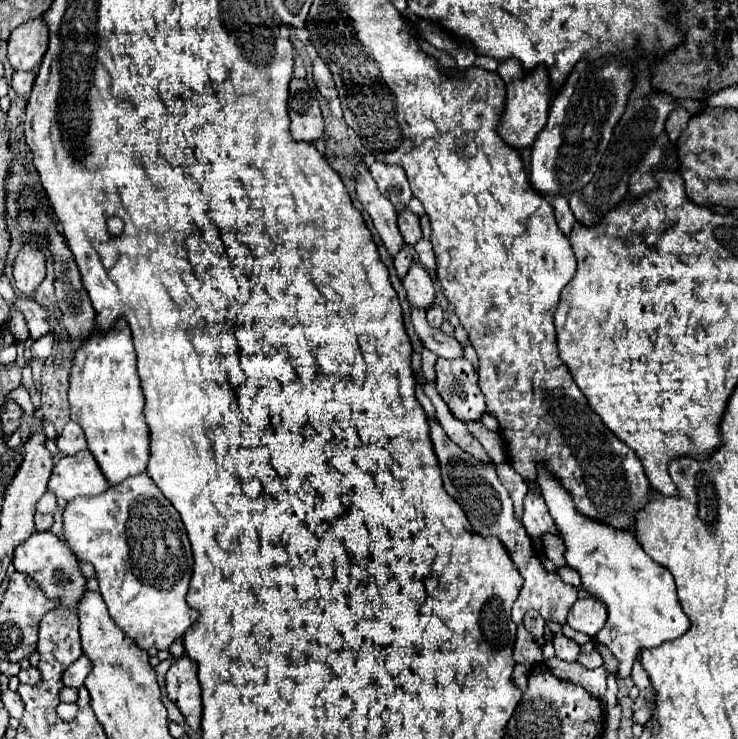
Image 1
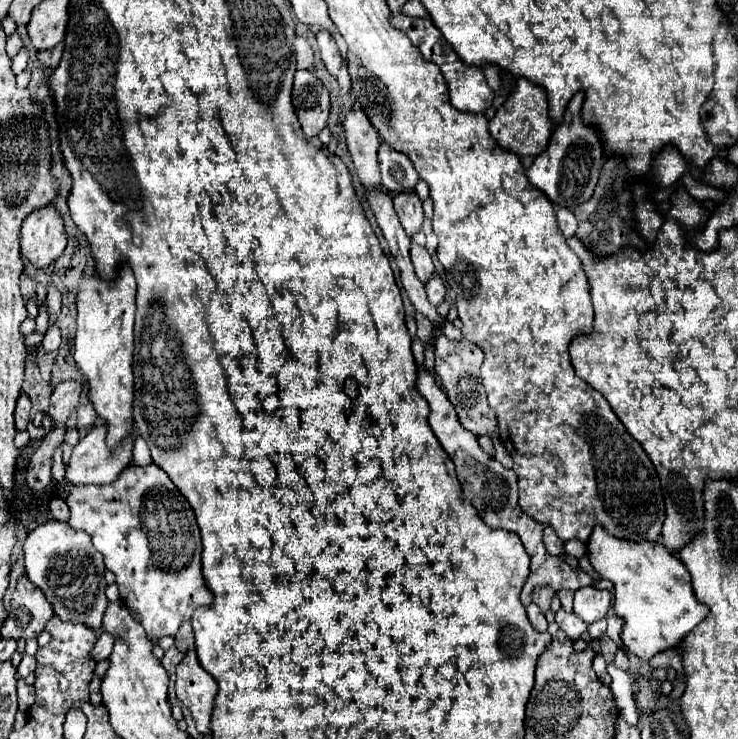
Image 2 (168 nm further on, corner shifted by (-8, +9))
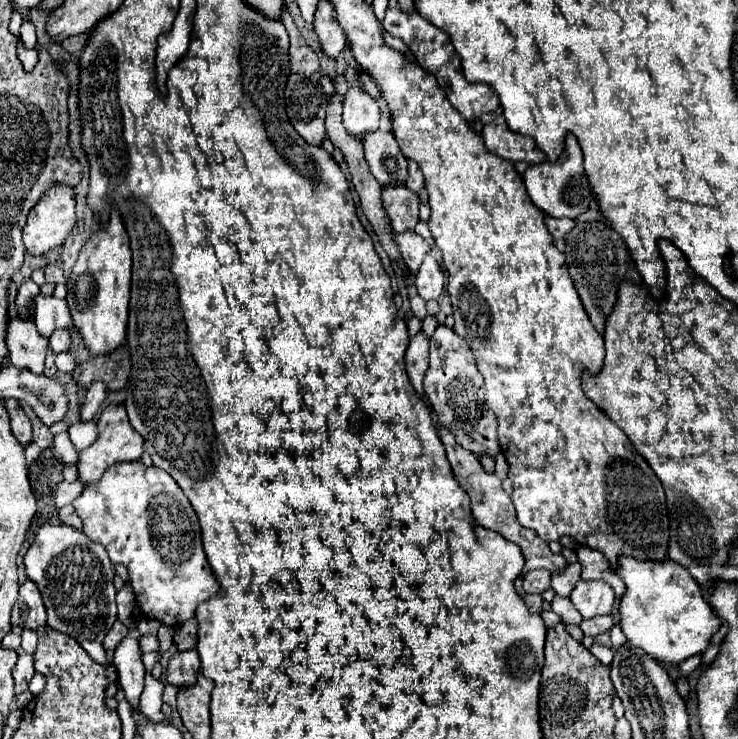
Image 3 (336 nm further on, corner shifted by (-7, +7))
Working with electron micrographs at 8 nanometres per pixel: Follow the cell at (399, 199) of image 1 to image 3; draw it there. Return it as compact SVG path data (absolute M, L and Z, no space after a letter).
M375 130L363 136L365 160L383 186L403 186L407 180L407 158L401 154L389 130Z

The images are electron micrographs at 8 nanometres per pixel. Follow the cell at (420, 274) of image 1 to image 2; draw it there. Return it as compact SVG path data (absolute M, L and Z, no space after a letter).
M412 244L410 246L410 256L412 256L412 264L416 268L416 276L426 282L426 278L430 278L430 274L434 272L434 264L432 264L432 256L424 246Z

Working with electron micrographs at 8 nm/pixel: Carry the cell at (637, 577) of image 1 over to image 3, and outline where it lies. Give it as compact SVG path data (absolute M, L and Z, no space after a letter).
M623 556L621 564L617 564L617 568L613 568L613 574L617 574L625 582L625 594L619 602L619 626L633 646L645 650L657 662L679 664L679 662L687 660L689 656L701 654L707 648L711 636L719 630L721 622L719 622L717 614L713 612L713 608L705 602L705 598L701 594L701 586L697 584L697 580L693 580L689 576L689 572L685 568L677 566L675 562L663 560L661 564L657 564L657 560L653 560L653 562L651 560L633 560L629 556Z

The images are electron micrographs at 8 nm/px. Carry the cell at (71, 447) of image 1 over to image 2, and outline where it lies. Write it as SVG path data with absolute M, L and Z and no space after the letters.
M92 404L78 406L76 414L78 414L78 430L84 430L84 428L96 424L96 410L94 410Z

